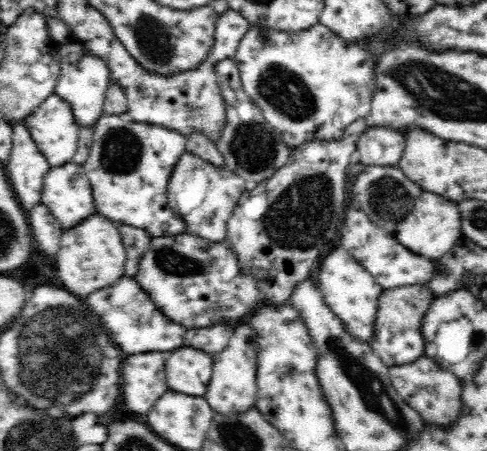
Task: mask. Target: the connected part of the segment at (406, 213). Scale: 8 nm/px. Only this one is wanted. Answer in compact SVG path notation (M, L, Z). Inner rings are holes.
M365 166L355 178L352 192L353 206L363 210L374 224L416 255L437 261L462 237L458 205L436 193L424 191L408 179L399 166Z

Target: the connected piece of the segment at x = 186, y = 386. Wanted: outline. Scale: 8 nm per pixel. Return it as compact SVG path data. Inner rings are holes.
M188 346L172 352L166 360L168 388L188 396L205 394L212 376L212 358L212 354Z

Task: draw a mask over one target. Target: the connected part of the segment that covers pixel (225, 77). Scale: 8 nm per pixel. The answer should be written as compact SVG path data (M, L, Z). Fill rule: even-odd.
M235 60L218 63L215 73L226 109L225 127L217 140L217 148L225 158L226 168L244 177L250 186L255 185L271 177L286 164L289 146L282 140L280 132L264 118L260 107L245 94Z

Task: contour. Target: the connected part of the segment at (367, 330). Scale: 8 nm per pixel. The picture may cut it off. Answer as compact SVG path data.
M338 244L328 256L324 256L320 264L320 272L316 274L316 283L320 293L324 295L324 302L338 316L352 336L366 343L372 340L373 325L382 288L362 265L342 246Z

